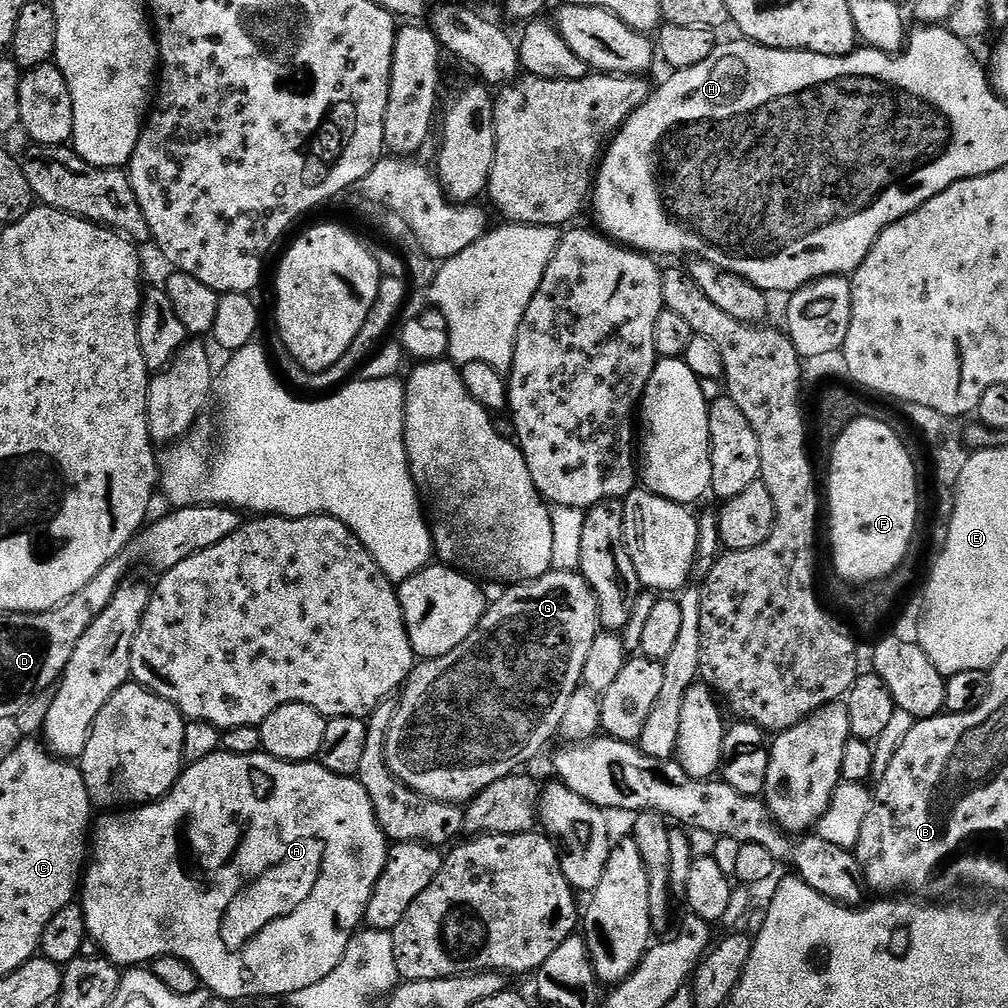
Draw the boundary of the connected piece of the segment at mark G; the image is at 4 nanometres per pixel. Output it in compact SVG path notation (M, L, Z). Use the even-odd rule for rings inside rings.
M550 571L533 580L523 580L520 584L505 587L503 591L504 593L493 604L491 601L487 605L485 614L478 622L474 634L470 634L470 638L466 638L466 642L462 642L462 646L454 646L454 650L450 650L450 654L442 654L442 658L417 663L399 693L400 705L397 703L392 713L392 721L384 743L386 762L392 773L407 788L431 800L450 802L461 806L467 805L468 801L473 800L479 792L486 790L486 786L513 775L515 768L512 767L519 760L534 759L552 739L557 739L562 714L570 702L570 694L574 694L577 688L581 687L584 679L586 657L590 655L590 646L594 646L594 638L600 628L600 615L596 605L596 595L590 590L590 586L579 571Z

